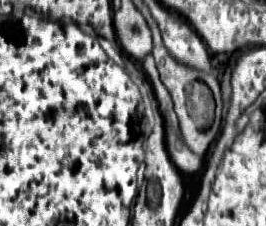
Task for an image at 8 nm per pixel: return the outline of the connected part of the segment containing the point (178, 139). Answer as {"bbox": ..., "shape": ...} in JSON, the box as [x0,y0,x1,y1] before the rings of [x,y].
{"bbox":[142,54,202,174],"shape":[[[148,54],[142,62],[142,68],[144,72],[148,74],[152,86],[154,86],[154,94],[156,94],[156,100],[160,104],[160,112],[162,112],[162,118],[164,118],[164,128],[166,128],[166,148],[170,152],[170,160],[176,164],[176,168],[184,174],[194,174],[202,168],[202,156],[198,156],[196,152],[192,152],[186,142],[182,140],[182,134],[180,134],[180,128],[178,128],[178,118],[172,110],[172,98],[166,90],[166,86],[162,84],[160,80],[160,74],[158,74],[158,68],[154,64],[154,58],[152,54]]]}

